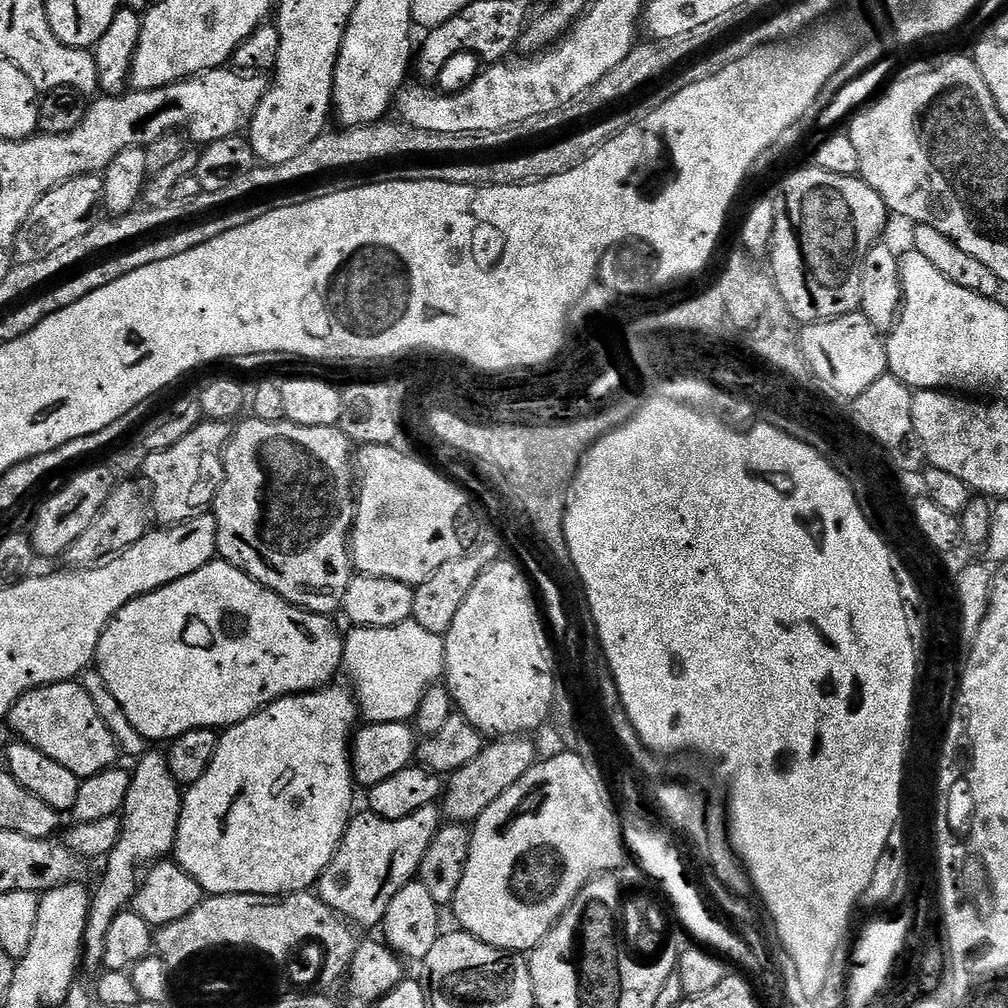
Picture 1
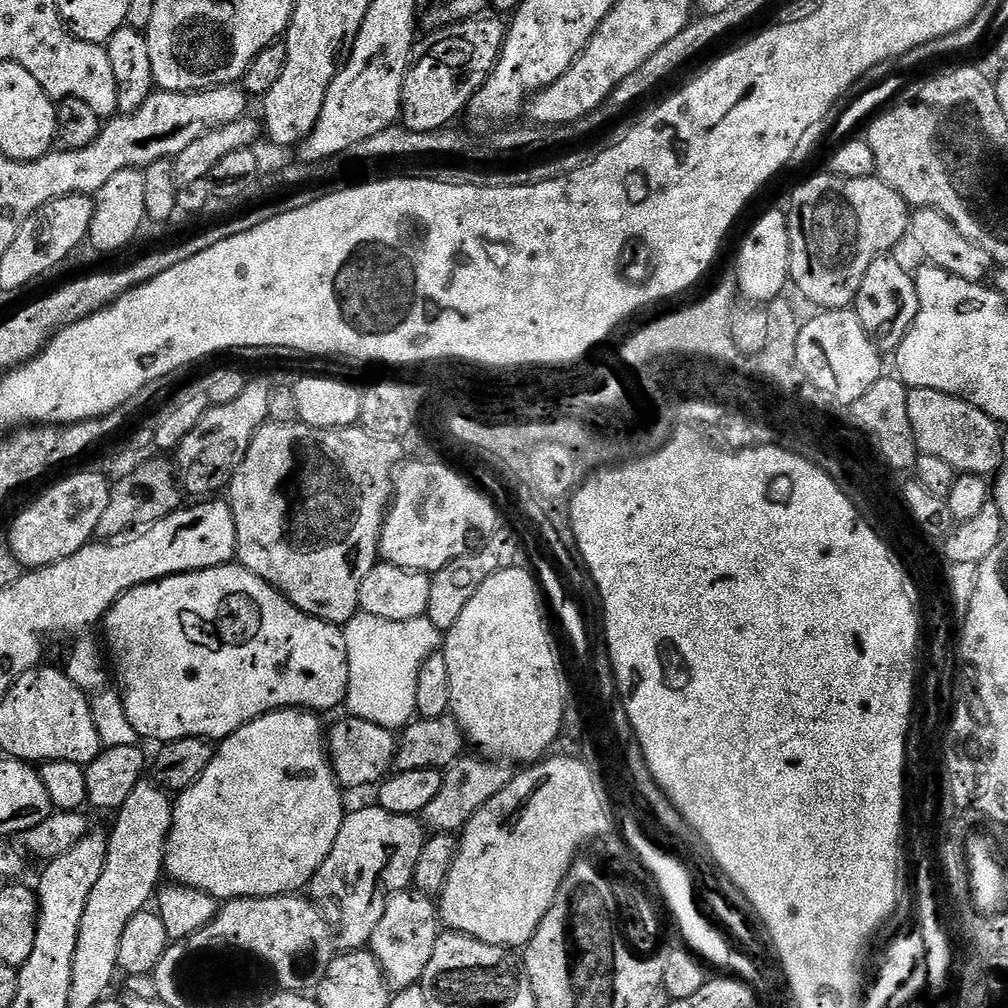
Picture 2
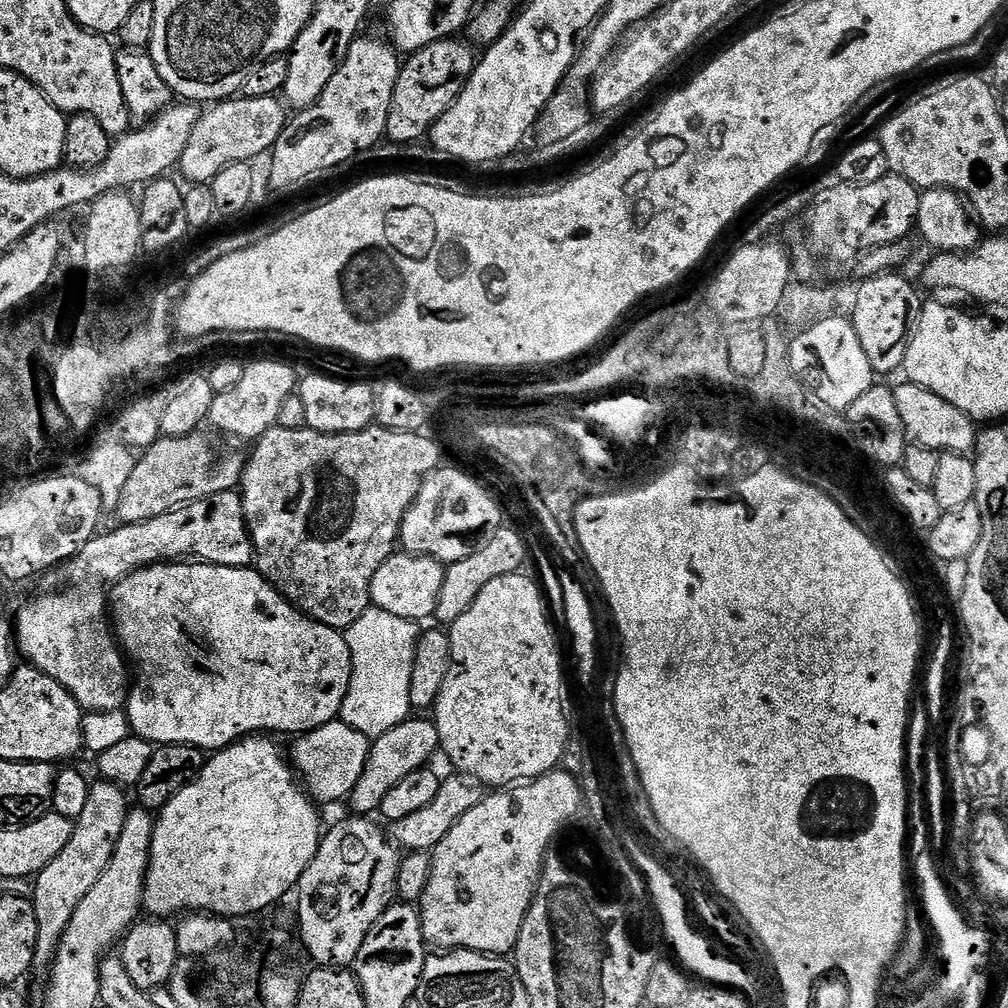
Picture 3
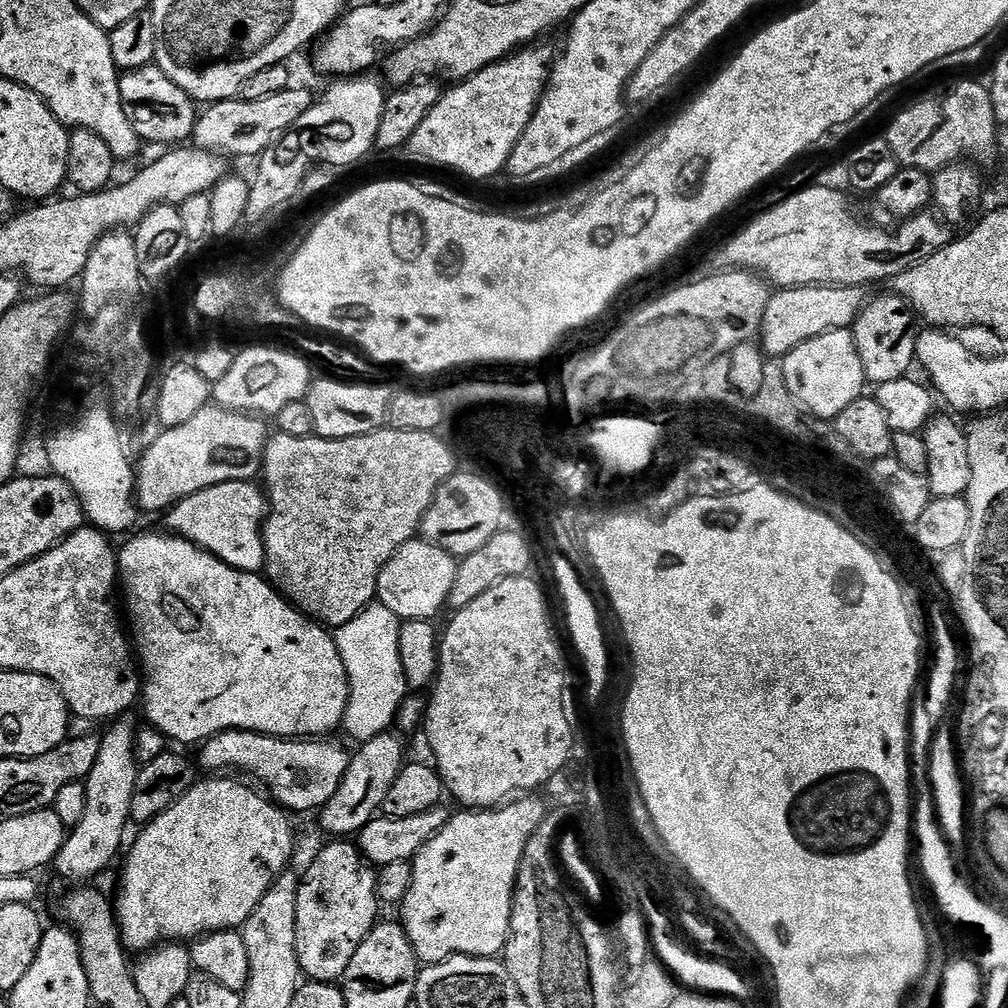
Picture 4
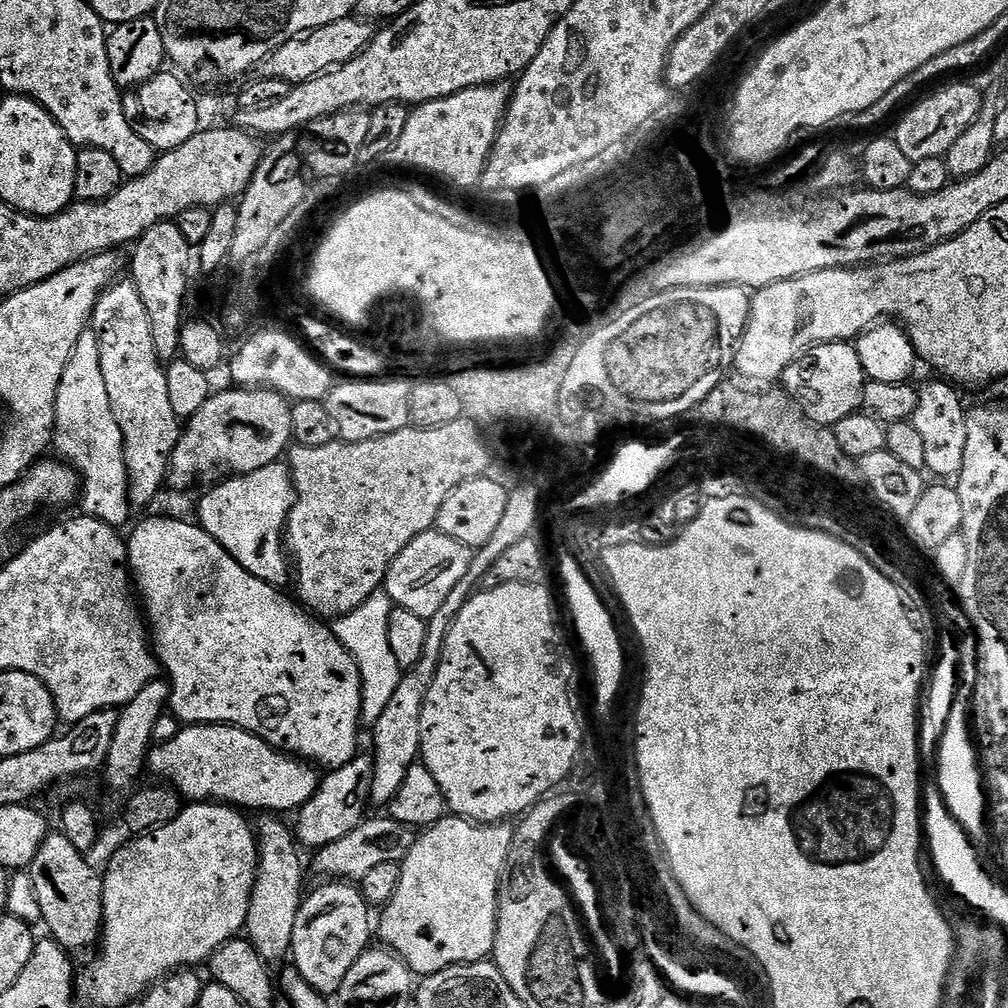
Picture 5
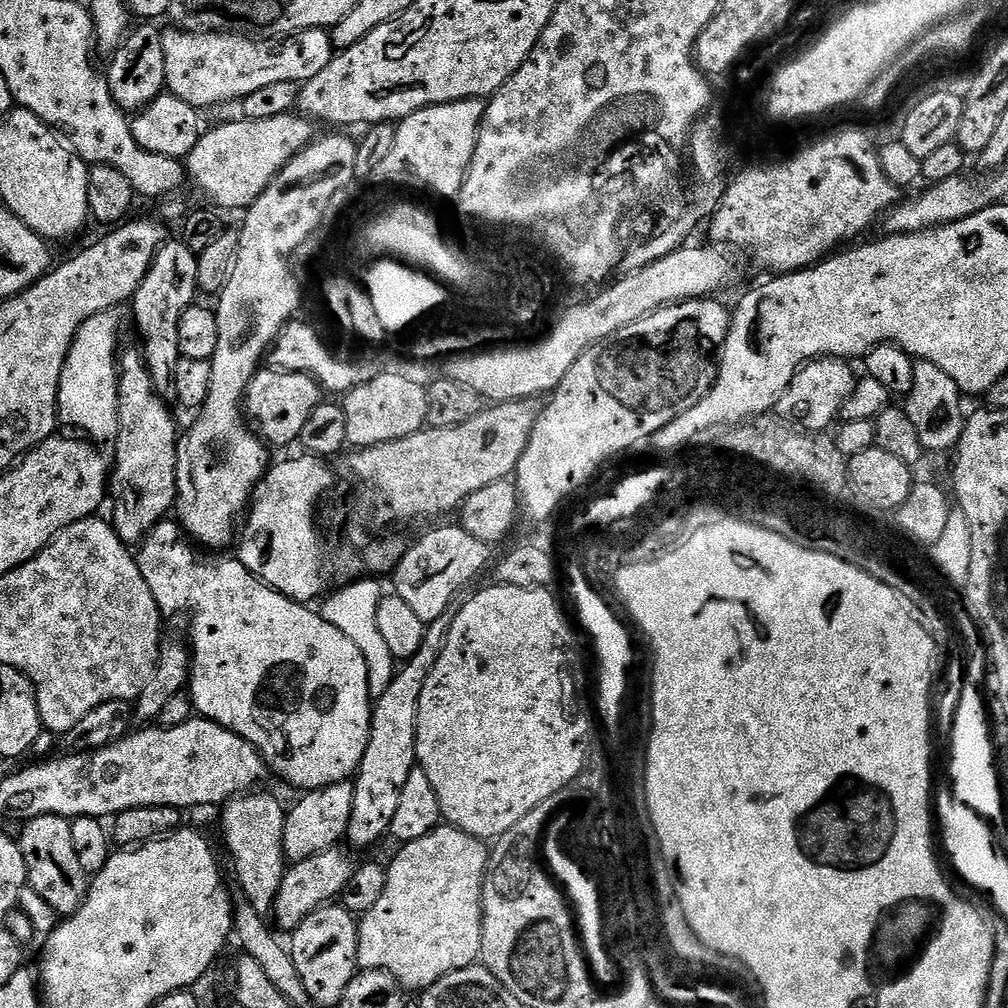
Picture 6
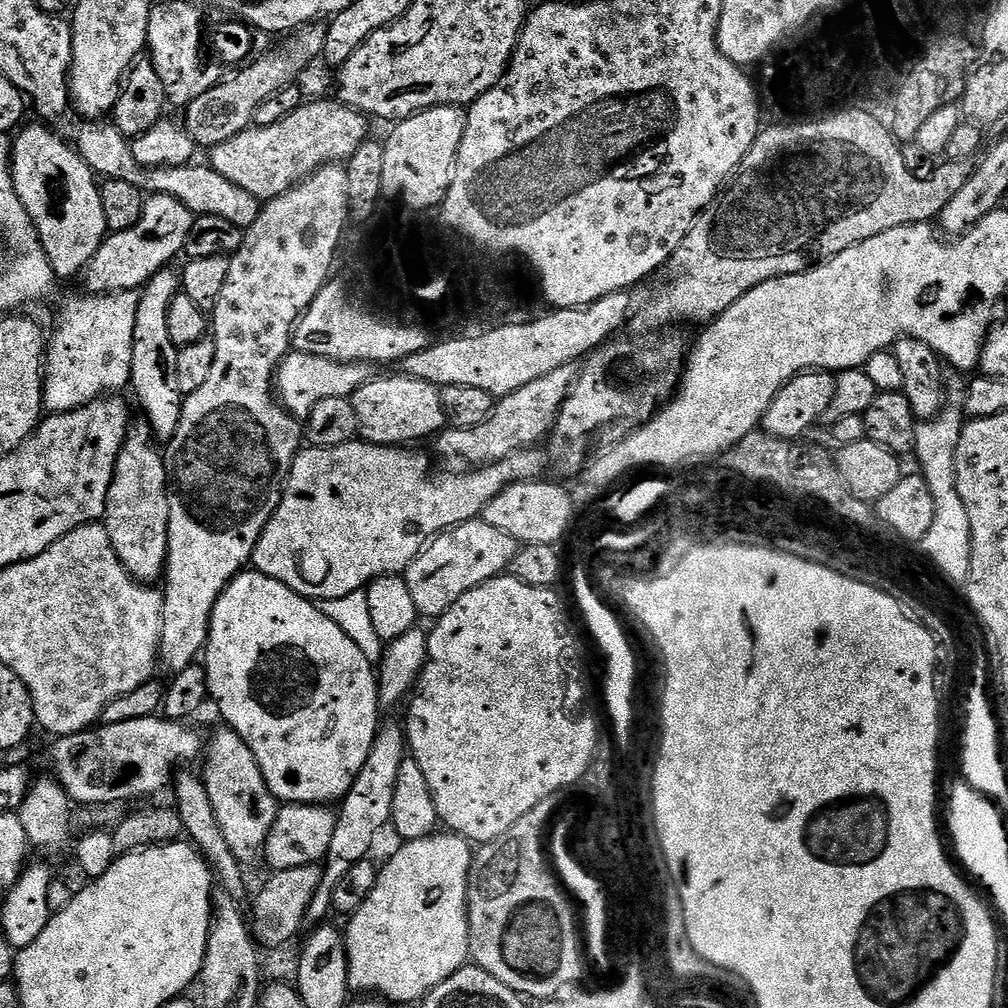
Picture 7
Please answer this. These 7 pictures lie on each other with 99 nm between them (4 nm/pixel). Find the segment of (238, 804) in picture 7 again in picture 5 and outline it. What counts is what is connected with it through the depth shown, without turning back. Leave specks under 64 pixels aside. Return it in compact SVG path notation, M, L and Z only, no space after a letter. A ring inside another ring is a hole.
M268 818L258 828L258 859L256 862L256 881L250 894L248 907L247 939L256 947L256 952L265 962L280 960L289 955L294 938L294 918L298 918L298 910L302 899L302 884L306 864L300 861L301 849L293 829L279 824L279 819Z

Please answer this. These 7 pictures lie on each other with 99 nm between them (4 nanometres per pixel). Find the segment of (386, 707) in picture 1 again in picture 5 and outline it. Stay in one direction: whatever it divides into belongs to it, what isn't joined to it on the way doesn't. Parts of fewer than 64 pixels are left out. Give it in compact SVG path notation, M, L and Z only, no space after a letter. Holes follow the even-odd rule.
M381 590L370 594L362 606L350 610L350 614L335 617L330 627L333 634L342 642L342 646L354 658L360 671L362 682L362 702L360 718L365 725L373 726L382 715L382 710L389 705L394 690L398 689L402 669L394 659L394 650L390 650L390 614L394 605L387 591Z

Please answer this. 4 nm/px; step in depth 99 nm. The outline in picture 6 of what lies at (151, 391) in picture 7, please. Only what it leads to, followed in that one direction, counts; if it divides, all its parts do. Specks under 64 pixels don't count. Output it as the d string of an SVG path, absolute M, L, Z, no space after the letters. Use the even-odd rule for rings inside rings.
M166 242L156 251L152 265L138 290L132 295L130 309L136 315L136 328L140 331L140 340L144 343L142 355L156 391L165 398L175 397L172 370L182 359L178 350L178 322L184 311L197 299L198 278L197 253L189 250L182 242Z

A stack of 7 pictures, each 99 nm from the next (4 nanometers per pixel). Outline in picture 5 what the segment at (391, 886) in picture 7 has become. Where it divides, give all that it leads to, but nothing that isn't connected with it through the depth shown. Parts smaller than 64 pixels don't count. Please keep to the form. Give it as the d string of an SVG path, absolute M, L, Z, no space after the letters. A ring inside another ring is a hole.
M445 815L432 828L419 833L414 846L400 864L400 881L394 898L378 916L378 936L395 952L417 977L432 976L456 964L479 964L492 955L496 941L496 907L500 881L508 852L512 849L513 829L507 823L478 824L463 816Z

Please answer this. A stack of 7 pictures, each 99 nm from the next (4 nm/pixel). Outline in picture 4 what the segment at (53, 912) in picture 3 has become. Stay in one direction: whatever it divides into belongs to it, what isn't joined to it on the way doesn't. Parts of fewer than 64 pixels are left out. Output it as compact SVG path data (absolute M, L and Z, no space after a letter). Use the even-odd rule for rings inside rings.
M128 718L117 719L111 725L113 728L100 736L98 762L94 762L94 770L90 770L87 780L83 781L86 814L82 814L82 822L67 833L62 850L54 861L54 868L60 871L64 880L91 881L88 879L98 875L116 855L119 857L125 847L124 831L130 828L130 802L134 802L134 786L140 768L136 759L136 728L124 719Z

